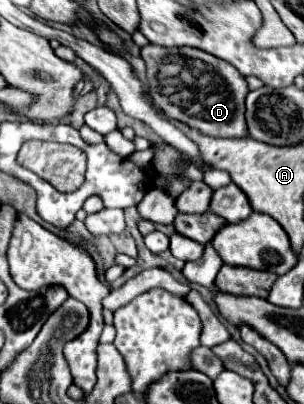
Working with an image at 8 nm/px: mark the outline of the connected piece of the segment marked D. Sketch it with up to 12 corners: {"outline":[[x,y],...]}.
{"outline":[[146,45],[148,95],[168,119],[248,137],[248,85],[192,47]]}

